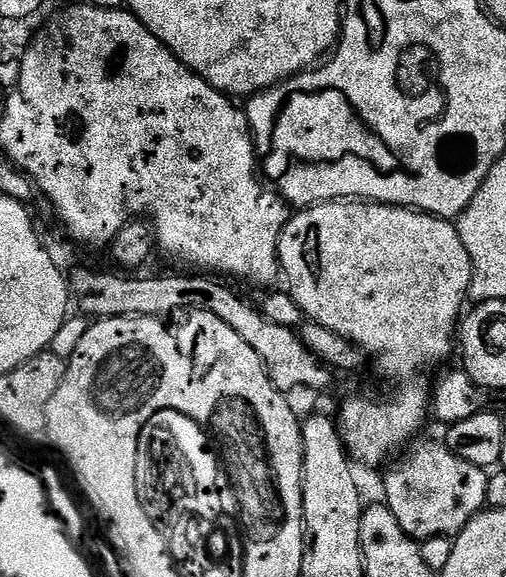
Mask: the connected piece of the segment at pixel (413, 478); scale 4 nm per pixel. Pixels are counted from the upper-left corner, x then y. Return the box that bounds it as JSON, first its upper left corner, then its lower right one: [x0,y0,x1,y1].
[384,438,490,541]

